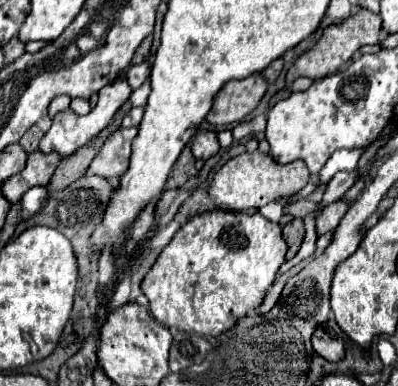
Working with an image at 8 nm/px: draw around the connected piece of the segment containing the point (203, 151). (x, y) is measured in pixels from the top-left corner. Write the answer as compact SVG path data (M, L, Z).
M207 130L207 132L199 132L195 136L195 142L193 142L191 150L193 150L193 156L195 158L209 160L211 156L215 156L221 150L221 144L217 140L217 134L211 132L211 130Z

